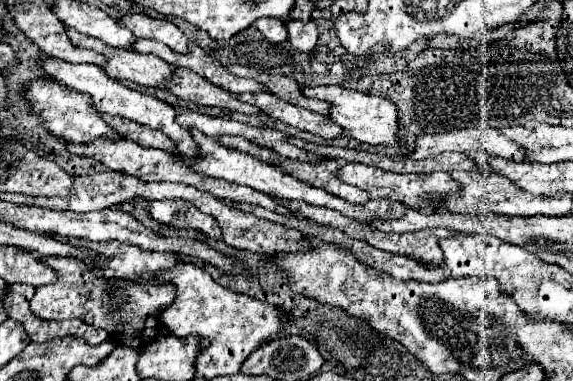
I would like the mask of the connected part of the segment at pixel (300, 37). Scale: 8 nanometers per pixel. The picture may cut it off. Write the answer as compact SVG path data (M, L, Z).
M289 20L285 22L289 32L289 44L293 50L311 52L317 44L317 26L315 22L301 22L301 20Z

